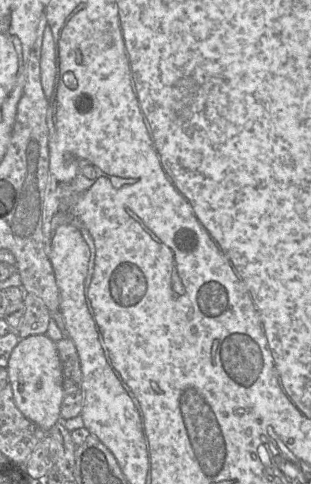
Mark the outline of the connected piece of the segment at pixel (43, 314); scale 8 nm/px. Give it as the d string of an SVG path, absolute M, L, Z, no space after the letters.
M32 294L24 296L25 314L23 320L16 331L20 339L31 335L46 335L49 322L51 320L51 312Z

